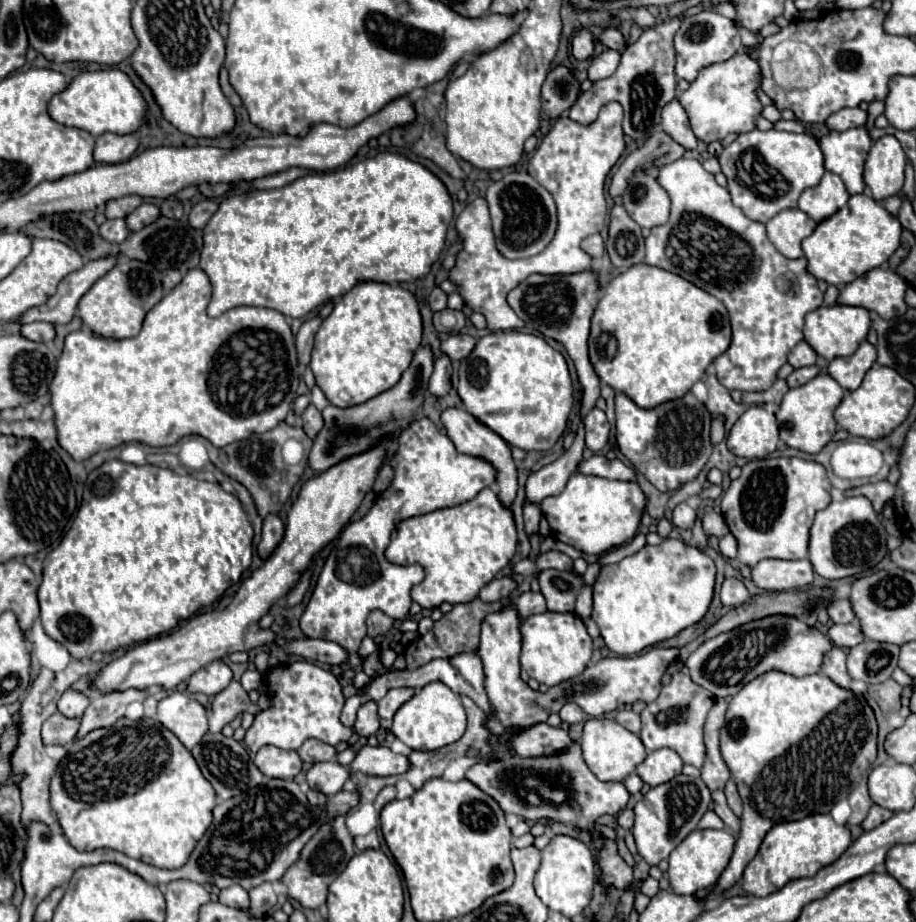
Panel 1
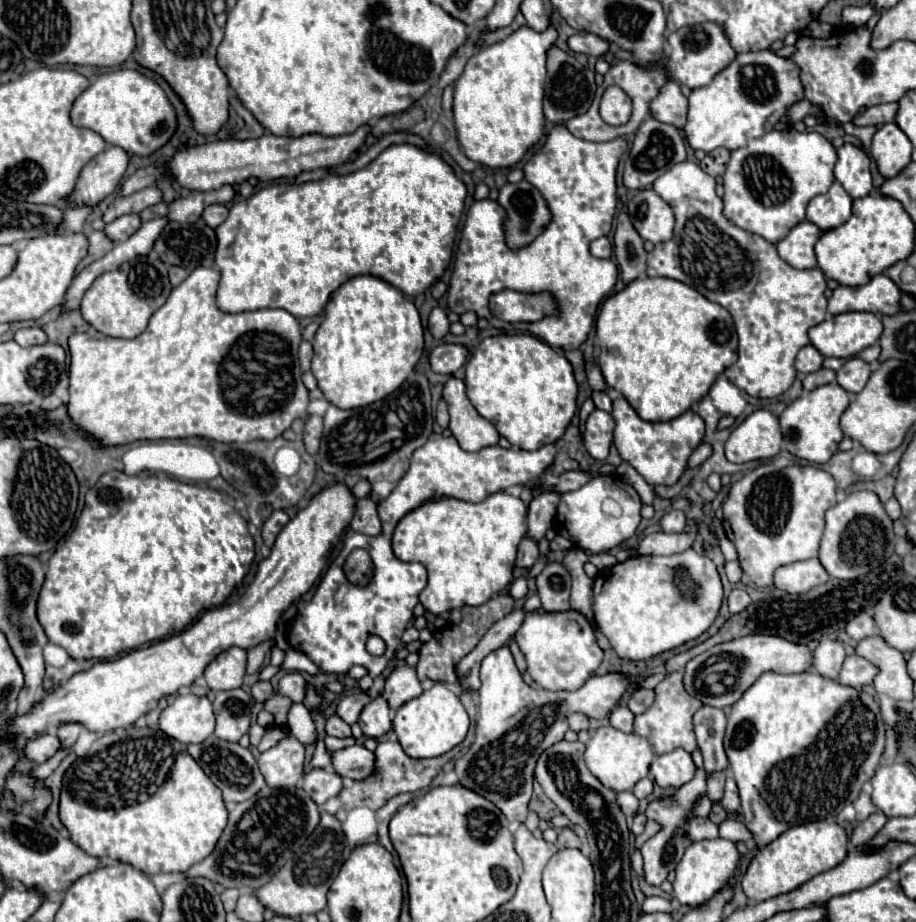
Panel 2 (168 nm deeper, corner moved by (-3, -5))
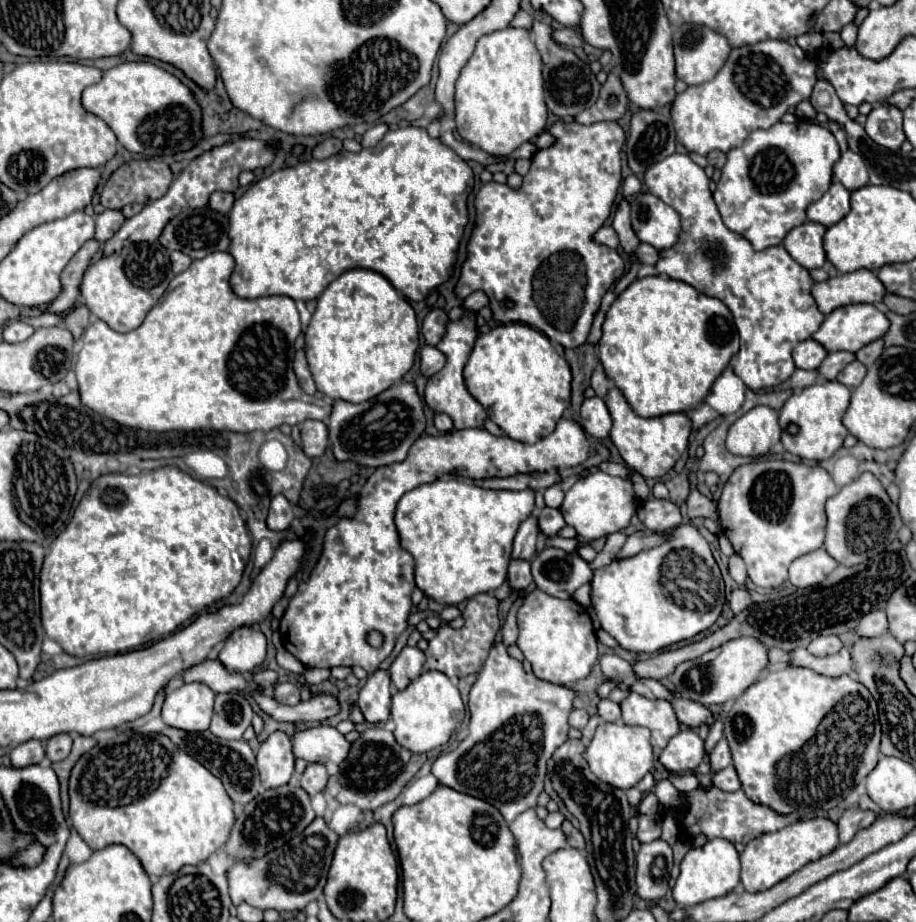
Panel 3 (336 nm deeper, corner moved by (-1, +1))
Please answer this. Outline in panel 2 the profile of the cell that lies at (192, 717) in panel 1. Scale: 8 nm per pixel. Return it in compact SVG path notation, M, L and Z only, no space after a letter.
M195 694L177 696L175 702L161 712L159 726L181 744L201 744L215 728L211 702Z

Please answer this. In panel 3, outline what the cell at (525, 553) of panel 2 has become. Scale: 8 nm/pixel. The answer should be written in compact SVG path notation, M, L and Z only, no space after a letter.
M511 560L509 564L509 586L515 592L525 590L533 582L531 564L527 560Z

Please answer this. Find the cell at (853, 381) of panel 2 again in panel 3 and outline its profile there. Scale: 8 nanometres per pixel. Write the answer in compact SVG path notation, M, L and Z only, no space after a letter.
M855 360L855 362L847 364L847 368L843 368L843 372L839 372L837 382L845 384L845 386L849 386L849 388L855 388L855 386L859 386L861 380L865 378L865 372L867 372L865 366L863 366L859 360Z

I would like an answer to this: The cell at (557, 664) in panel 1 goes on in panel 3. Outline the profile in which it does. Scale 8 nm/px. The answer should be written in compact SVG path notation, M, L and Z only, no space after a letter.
M533 590L525 596L517 610L519 638L517 646L533 666L533 674L553 684L573 684L585 678L597 662L597 638L589 614L573 598L553 598L541 590Z

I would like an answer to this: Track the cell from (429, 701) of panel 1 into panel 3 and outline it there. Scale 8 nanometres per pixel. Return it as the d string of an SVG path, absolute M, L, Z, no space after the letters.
M423 672L405 690L393 694L391 720L397 726L393 734L395 740L411 752L429 752L437 746L443 746L457 730L457 726L463 722L463 718L465 706L459 696L459 690L447 676L443 676L443 672Z

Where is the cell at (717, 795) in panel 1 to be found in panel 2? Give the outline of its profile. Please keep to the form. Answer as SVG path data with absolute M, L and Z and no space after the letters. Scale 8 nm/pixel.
M727 772L713 774L713 778L707 778L707 798L711 798L713 802L721 802L725 778L727 778Z

